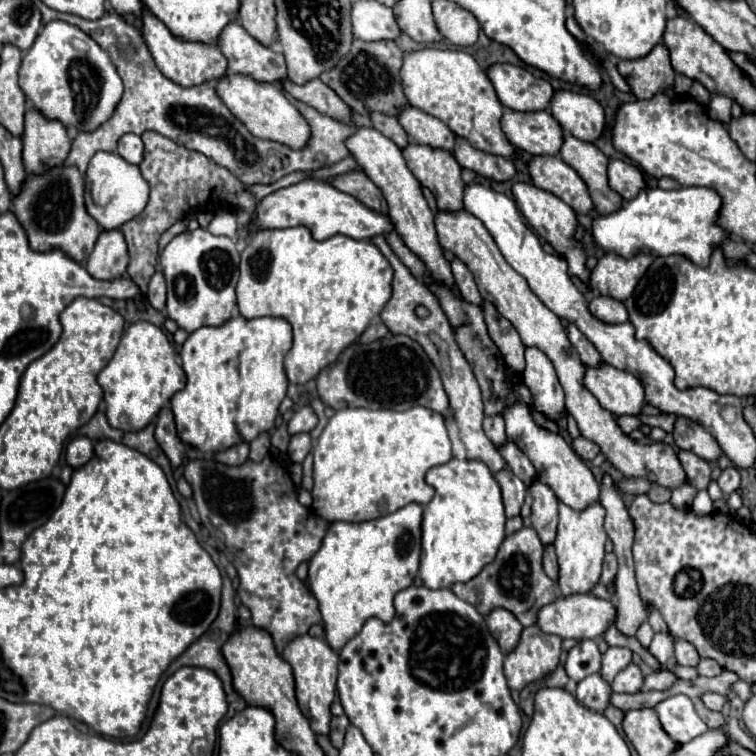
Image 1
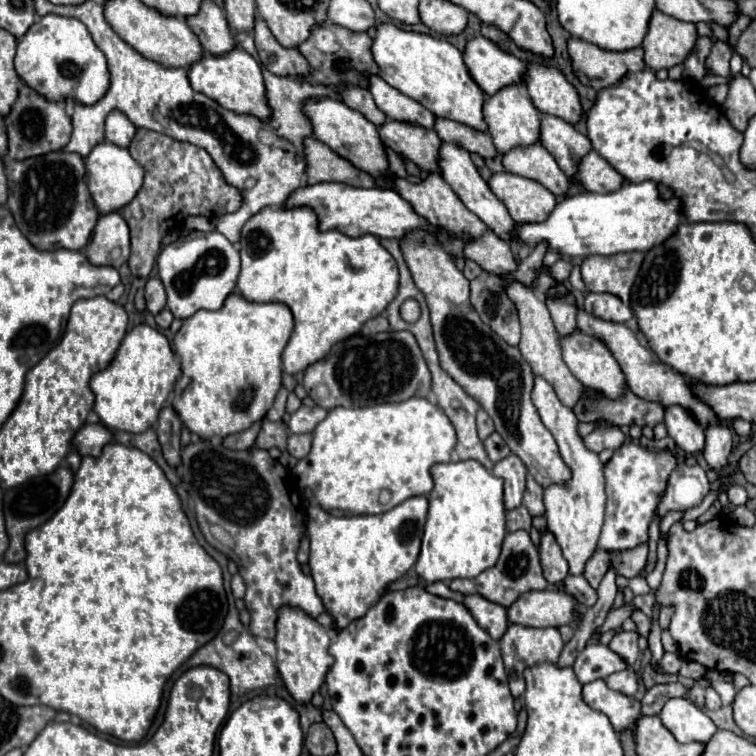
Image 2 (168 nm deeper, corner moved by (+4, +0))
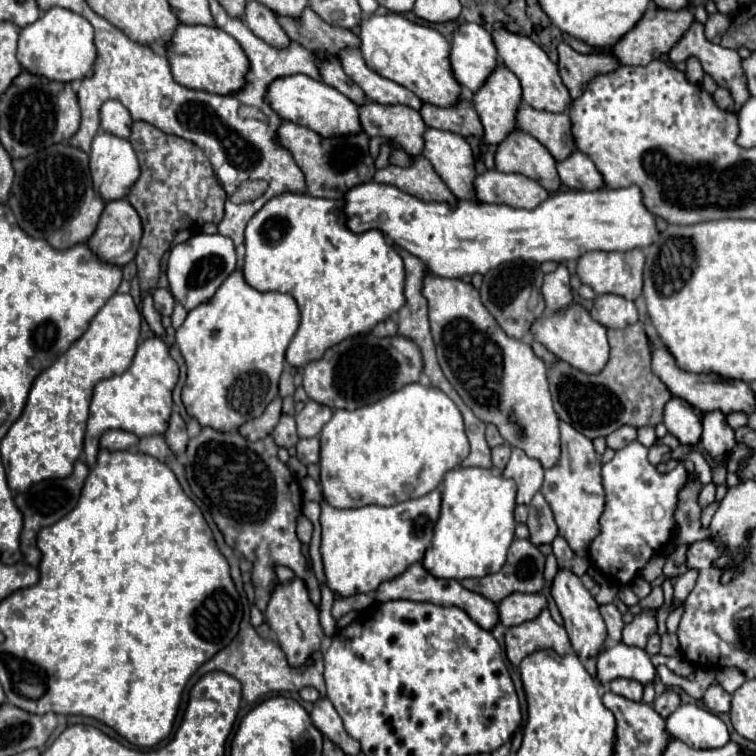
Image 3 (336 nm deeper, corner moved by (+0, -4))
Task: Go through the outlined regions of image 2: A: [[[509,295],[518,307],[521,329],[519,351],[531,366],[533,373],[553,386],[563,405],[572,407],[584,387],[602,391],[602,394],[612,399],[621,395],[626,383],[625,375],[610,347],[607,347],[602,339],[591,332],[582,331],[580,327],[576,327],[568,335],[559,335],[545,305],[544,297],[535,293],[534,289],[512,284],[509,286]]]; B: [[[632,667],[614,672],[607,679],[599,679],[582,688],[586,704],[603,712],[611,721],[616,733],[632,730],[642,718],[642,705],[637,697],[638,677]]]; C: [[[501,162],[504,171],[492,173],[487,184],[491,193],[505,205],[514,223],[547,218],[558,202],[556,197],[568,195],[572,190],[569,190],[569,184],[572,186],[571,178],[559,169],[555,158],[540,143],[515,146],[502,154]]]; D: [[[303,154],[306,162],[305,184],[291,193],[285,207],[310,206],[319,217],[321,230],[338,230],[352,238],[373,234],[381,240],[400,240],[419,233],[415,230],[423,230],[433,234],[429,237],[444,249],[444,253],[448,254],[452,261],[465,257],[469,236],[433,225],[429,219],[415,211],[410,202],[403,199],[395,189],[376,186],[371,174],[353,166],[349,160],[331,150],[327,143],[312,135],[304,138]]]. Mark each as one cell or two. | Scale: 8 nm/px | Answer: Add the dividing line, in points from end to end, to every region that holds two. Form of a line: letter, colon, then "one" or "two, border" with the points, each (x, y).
A: two, border (560, 335), (558, 343), (562, 360), (570, 372), (584, 386)
B: two, border (605, 679), (605, 683), (612, 689), (629, 696), (636, 696)
C: two, border (504, 171), (534, 179), (556, 196)
D: two, border (305, 184), (337, 181), (359, 186), (375, 185)

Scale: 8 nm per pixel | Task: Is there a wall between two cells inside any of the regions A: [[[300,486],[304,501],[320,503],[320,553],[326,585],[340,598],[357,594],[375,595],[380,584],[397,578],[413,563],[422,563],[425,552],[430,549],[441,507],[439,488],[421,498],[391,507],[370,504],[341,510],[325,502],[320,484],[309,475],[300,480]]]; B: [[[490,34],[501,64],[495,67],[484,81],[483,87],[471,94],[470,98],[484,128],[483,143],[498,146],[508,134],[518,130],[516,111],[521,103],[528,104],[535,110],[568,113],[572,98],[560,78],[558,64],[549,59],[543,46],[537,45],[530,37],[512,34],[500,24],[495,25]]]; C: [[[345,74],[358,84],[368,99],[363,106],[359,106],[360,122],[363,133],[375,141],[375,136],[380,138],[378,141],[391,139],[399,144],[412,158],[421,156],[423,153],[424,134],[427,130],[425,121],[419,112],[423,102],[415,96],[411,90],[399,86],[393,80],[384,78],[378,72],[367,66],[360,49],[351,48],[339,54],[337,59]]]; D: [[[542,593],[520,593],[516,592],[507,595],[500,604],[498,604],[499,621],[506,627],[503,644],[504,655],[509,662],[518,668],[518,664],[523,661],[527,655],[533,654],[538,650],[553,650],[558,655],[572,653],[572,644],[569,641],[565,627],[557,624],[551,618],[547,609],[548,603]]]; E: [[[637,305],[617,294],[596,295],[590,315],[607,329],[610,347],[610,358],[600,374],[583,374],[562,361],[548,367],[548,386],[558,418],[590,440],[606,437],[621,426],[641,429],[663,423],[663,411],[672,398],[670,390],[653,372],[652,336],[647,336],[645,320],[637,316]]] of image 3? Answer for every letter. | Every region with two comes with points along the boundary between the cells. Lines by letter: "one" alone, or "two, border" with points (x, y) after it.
A: one
B: two, border (501, 64), (518, 80), (523, 102)
C: two, border (368, 101), (375, 101), (385, 105), (408, 105), (418, 112)
D: two, border (546, 609), (533, 619), (506, 628)
E: two, border (641, 319), (625, 327), (607, 329)

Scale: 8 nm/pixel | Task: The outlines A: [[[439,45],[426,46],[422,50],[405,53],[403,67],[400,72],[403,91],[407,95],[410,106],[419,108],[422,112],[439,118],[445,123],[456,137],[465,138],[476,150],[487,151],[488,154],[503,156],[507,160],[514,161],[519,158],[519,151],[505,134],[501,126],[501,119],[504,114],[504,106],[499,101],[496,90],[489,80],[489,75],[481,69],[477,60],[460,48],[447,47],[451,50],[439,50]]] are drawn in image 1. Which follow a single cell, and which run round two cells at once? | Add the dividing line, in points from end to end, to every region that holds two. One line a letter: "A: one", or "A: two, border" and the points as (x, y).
A: one

